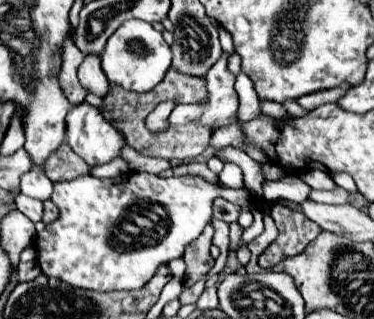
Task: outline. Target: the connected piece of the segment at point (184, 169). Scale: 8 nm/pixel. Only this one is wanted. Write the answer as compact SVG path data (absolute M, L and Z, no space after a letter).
M183 163L179 167L173 167L169 171L159 173L159 177L173 177L173 175L203 175L209 181L217 181L217 175L205 165L205 163Z

